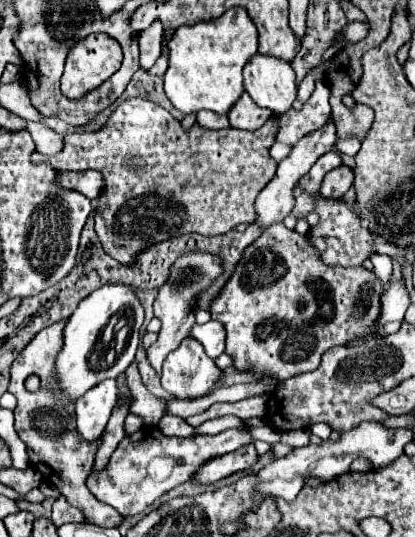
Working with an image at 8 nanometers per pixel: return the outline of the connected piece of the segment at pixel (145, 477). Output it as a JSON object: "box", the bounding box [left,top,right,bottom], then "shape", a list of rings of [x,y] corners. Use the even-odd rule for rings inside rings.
{"box":[87,425,255,517],"shape":[[[149,425],[149,427],[139,429],[131,437],[125,437],[119,443],[109,465],[103,471],[91,473],[87,477],[87,489],[101,503],[107,503],[113,509],[117,509],[123,517],[137,515],[145,507],[149,507],[155,499],[165,495],[169,489],[189,481],[193,477],[193,473],[201,467],[203,461],[213,459],[217,455],[231,453],[253,441],[255,439],[251,437],[251,433],[245,427],[243,429],[227,429],[213,437],[201,435],[195,439],[191,439],[191,437],[179,439],[179,437],[163,437],[163,433],[157,427]]]}

